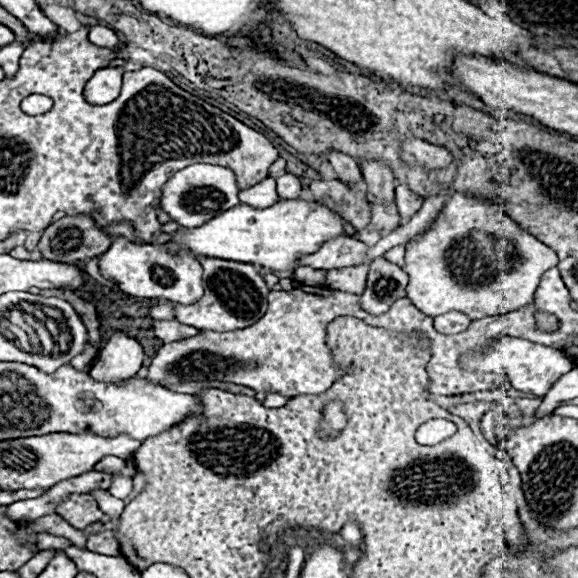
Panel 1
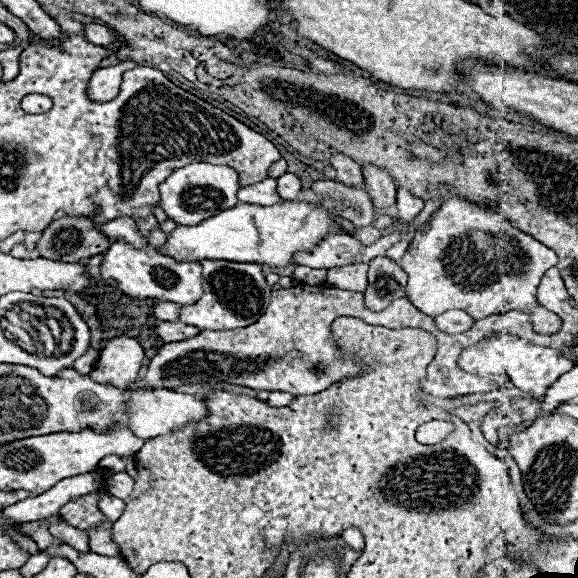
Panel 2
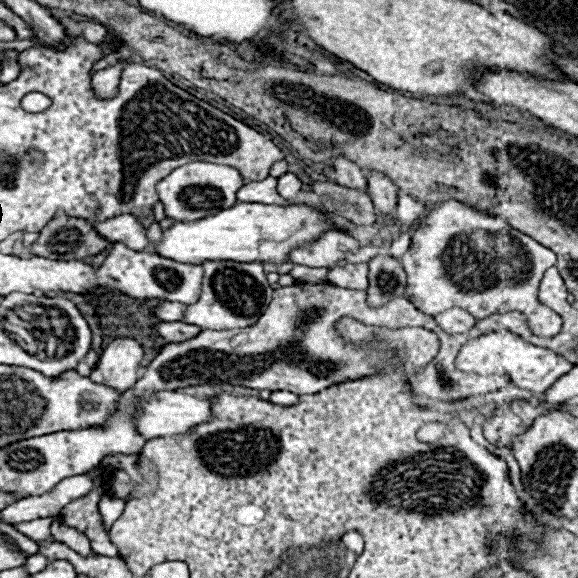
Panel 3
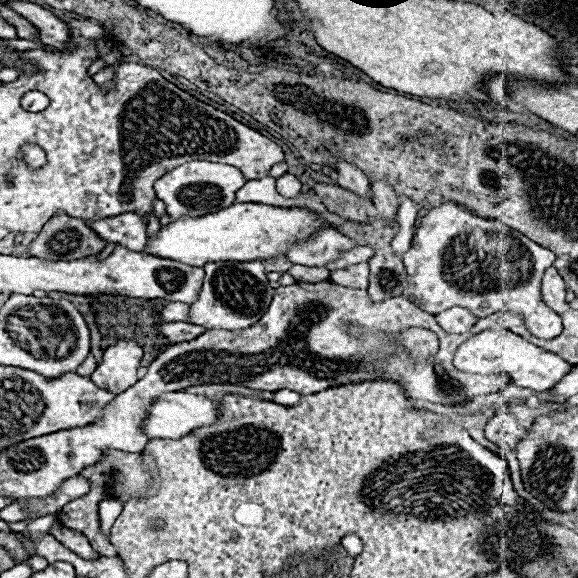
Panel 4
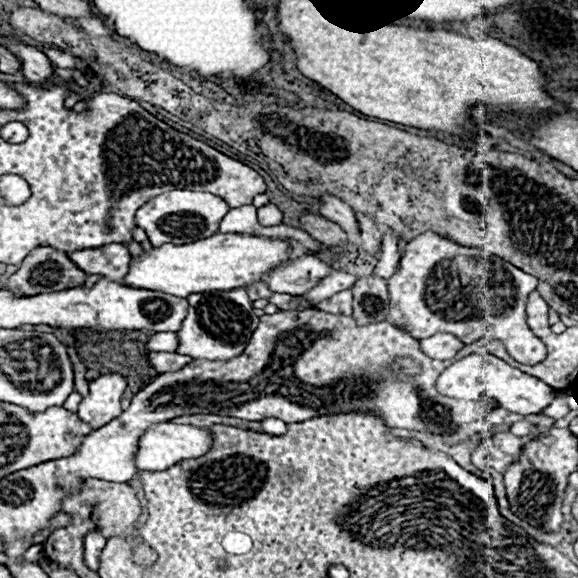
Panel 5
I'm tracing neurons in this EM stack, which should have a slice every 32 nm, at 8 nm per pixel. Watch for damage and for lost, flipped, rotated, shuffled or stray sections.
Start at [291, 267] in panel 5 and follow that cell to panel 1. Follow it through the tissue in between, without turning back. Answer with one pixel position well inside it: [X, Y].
[337, 252]

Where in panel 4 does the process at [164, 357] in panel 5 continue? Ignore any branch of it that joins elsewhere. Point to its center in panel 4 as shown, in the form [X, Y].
[176, 333]

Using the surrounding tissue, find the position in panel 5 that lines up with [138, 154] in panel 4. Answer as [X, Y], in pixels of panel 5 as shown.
[119, 185]

